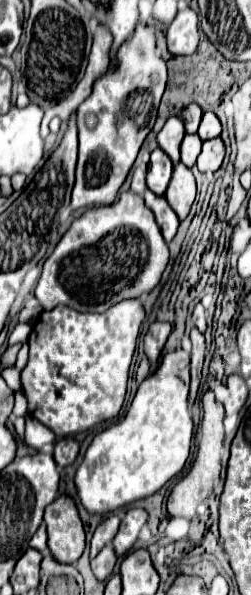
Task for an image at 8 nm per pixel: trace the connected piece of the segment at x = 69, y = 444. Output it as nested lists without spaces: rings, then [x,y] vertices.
[[[61,438],[55,442],[53,458],[57,460],[57,466],[63,468],[67,464],[73,464],[77,454],[79,454],[79,442],[75,438]]]

